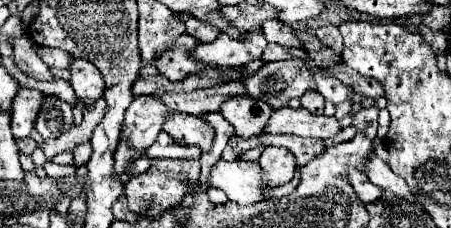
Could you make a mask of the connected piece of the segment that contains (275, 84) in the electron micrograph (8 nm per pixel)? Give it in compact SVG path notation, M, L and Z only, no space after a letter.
M299 58L267 62L259 70L259 74L253 74L253 78L245 78L243 84L253 98L267 102L273 110L285 108L291 98L301 98L305 90L315 88L311 72Z

